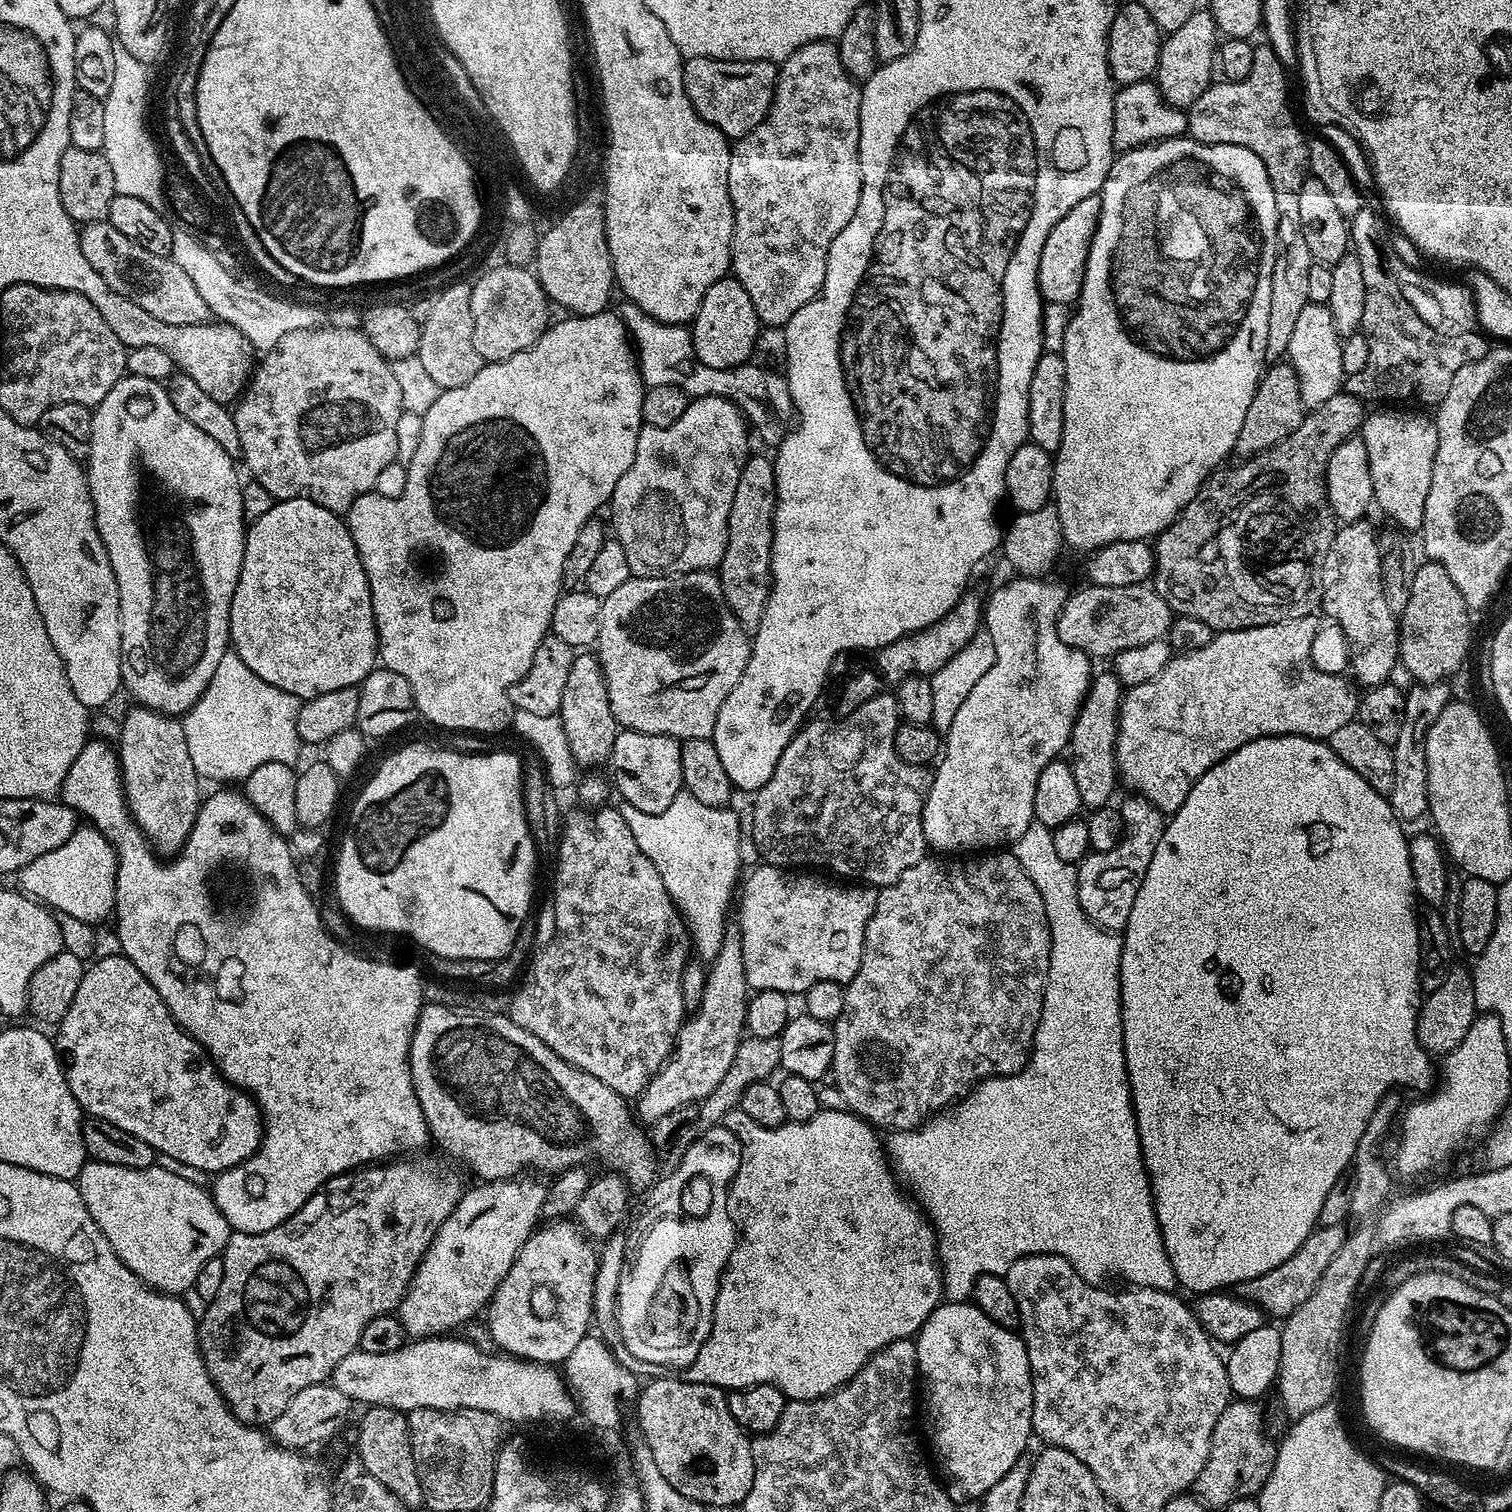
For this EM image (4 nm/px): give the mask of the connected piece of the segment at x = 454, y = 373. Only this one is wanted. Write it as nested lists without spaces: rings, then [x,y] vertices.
[[[464,283],[449,284],[431,297],[431,315],[420,326],[418,355],[423,368],[430,374],[430,378],[434,378],[434,382],[438,382],[441,390],[457,388],[470,382],[470,378],[474,378],[474,374],[478,374],[478,370],[486,363],[478,350],[474,350],[474,314],[470,314],[472,284]]]

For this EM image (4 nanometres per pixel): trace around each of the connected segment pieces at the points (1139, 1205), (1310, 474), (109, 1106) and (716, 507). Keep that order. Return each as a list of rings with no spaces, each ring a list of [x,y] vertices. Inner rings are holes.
[[[1033,823],[1011,845],[1012,855],[1018,858],[1022,870],[1030,874],[1030,882],[1038,886],[1038,894],[1042,894],[1042,902],[1046,906],[1048,925],[1052,927],[1052,949],[1050,950],[1050,966],[1048,980],[1044,983],[1044,1001],[1042,1014],[1038,1022],[1038,1030],[1034,1034],[1032,1050],[1028,1063],[1020,1072],[1009,1076],[991,1076],[989,1080],[981,1080],[967,1096],[961,1096],[955,1104],[929,1115],[918,1128],[896,1130],[886,1140],[886,1155],[894,1169],[895,1175],[906,1185],[909,1193],[914,1195],[915,1203],[926,1213],[931,1225],[936,1229],[940,1267],[944,1273],[943,1299],[948,1302],[964,1302],[971,1297],[974,1282],[980,1276],[994,1274],[1007,1277],[1010,1266],[1023,1256],[1038,1254],[1054,1254],[1066,1258],[1070,1266],[1087,1284],[1103,1285],[1107,1276],[1121,1276],[1129,1280],[1129,1285],[1136,1288],[1153,1288],[1163,1292],[1171,1292],[1177,1287],[1174,1266],[1170,1266],[1170,1258],[1166,1254],[1166,1246],[1162,1242],[1162,1234],[1156,1217],[1156,1207],[1152,1201],[1152,1187],[1148,1181],[1148,1171],[1140,1149],[1140,1135],[1136,1125],[1136,1115],[1132,1109],[1132,1088],[1128,1084],[1126,1070],[1126,1054],[1122,1042],[1122,1006],[1120,1005],[1120,959],[1122,958],[1122,940],[1115,932],[1099,928],[1094,921],[1080,909],[1076,897],[1078,878],[1077,865],[1062,862],[1054,850],[1052,829]]]
[[[1341,390],[1338,394],[1334,394],[1334,398],[1322,402],[1322,406],[1311,409],[1298,426],[1298,430],[1294,430],[1289,436],[1282,438],[1282,442],[1270,446],[1270,450],[1245,459],[1241,463],[1244,464],[1241,468],[1228,469],[1228,466],[1224,466],[1208,477],[1195,498],[1180,511],[1178,519],[1154,540],[1154,587],[1158,594],[1162,594],[1162,598],[1166,598],[1173,613],[1202,618],[1202,622],[1206,622],[1206,626],[1210,626],[1216,632],[1237,632],[1243,628],[1257,628],[1274,622],[1292,620],[1295,616],[1309,615],[1308,599],[1311,598],[1315,588],[1317,591],[1318,581],[1324,571],[1324,562],[1328,559],[1328,551],[1332,549],[1338,527],[1338,521],[1335,514],[1332,513],[1326,490],[1328,459],[1330,454],[1334,454],[1334,450],[1338,450],[1338,446],[1342,446],[1342,442],[1353,439],[1359,433],[1360,429],[1364,427],[1365,415],[1365,401],[1351,396],[1346,390]]]
[[[123,954],[102,956],[93,961],[93,964],[89,963],[85,967],[82,983],[78,986],[78,994],[74,994],[74,1002],[70,1002],[70,1010],[66,1010],[66,1014],[54,1032],[56,1051],[60,1054],[61,1064],[64,1065],[64,1077],[74,1098],[80,1103],[81,1109],[89,1117],[114,1122],[114,1126],[122,1126],[126,1134],[134,1134],[134,1138],[142,1138],[142,1142],[150,1145],[161,1157],[169,1156],[170,1159],[177,1160],[188,1168],[197,1168],[200,1172],[219,1174],[228,1168],[238,1166],[244,1160],[249,1160],[259,1150],[260,1140],[264,1137],[262,1113],[256,1101],[247,1092],[243,1092],[241,1088],[235,1088],[230,1081],[224,1079],[222,1073],[213,1064],[212,1057],[180,1027],[179,1022],[170,1014],[166,1002],[162,1002],[158,990],[154,990],[146,974],[142,974],[142,970],[134,966],[134,962],[130,962]]]
[[[698,396],[689,399],[686,414],[678,418],[678,422],[665,428],[641,427],[638,434],[638,446],[634,450],[634,462],[630,462],[630,470],[618,478],[618,486],[614,486],[614,494],[610,501],[612,508],[612,528],[614,539],[620,543],[622,550],[626,550],[626,562],[630,562],[632,576],[679,576],[682,572],[706,572],[719,569],[722,558],[726,554],[728,541],[728,523],[730,522],[730,506],[734,502],[734,490],[738,490],[740,468],[750,455],[748,449],[749,425],[740,410],[739,404],[726,396]]]

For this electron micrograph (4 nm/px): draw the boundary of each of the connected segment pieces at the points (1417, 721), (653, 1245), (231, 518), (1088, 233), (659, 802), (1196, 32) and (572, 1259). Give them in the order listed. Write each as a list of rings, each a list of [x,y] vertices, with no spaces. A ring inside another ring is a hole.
[[[1437,682],[1434,684],[1411,685],[1404,697],[1404,717],[1402,718],[1402,730],[1398,730],[1398,738],[1391,745],[1394,754],[1394,784],[1386,794],[1388,805],[1394,810],[1394,814],[1401,822],[1408,820],[1420,820],[1429,815],[1428,811],[1428,771],[1426,770],[1426,734],[1428,727],[1434,722],[1434,718],[1448,704],[1450,693],[1448,684]]]
[[[723,1124],[711,1127],[710,1130],[695,1137],[692,1144],[683,1149],[682,1162],[676,1167],[669,1180],[662,1186],[662,1196],[654,1206],[650,1207],[638,1220],[636,1228],[624,1242],[624,1260],[626,1265],[621,1267],[619,1274],[618,1290],[616,1291],[616,1325],[617,1335],[622,1342],[623,1351],[628,1352],[645,1366],[666,1366],[668,1368],[680,1368],[686,1370],[693,1364],[694,1358],[698,1356],[698,1350],[702,1348],[709,1338],[710,1330],[713,1329],[714,1302],[717,1298],[717,1290],[720,1288],[720,1279],[723,1276],[724,1268],[733,1254],[738,1239],[738,1229],[735,1225],[730,1205],[728,1202],[728,1190],[731,1180],[738,1172],[741,1165],[741,1142],[730,1128]]]
[[[131,374],[123,376],[114,386],[114,390],[110,390],[110,394],[106,394],[106,398],[102,398],[102,402],[96,405],[92,413],[92,445],[86,457],[86,475],[88,478],[88,489],[92,495],[92,505],[94,506],[94,514],[96,515],[96,525],[98,526],[98,534],[102,538],[102,542],[108,551],[110,558],[110,566],[116,575],[118,582],[118,598],[120,599],[120,633],[122,634],[122,688],[126,693],[129,692],[133,696],[135,703],[142,708],[149,708],[155,712],[164,712],[167,716],[183,717],[193,706],[202,698],[202,694],[206,690],[206,686],[210,686],[210,678],[214,678],[214,669],[217,668],[222,654],[226,654],[230,650],[230,637],[228,635],[228,623],[230,622],[230,602],[234,602],[234,590],[238,586],[238,578],[242,570],[242,558],[244,557],[244,538],[246,535],[246,521],[242,514],[242,479],[236,473],[234,465],[234,457],[226,454],[226,450],[222,450],[222,446],[218,446],[218,442],[214,442],[214,438],[210,438],[210,434],[206,434],[202,430],[198,430],[198,426],[194,426],[191,422],[186,422],[186,418],[182,418],[182,414],[178,414],[174,402],[170,402],[170,394],[167,387],[161,381],[151,380],[150,378],[138,378]]]
[[[1099,195],[1082,198],[1082,202],[1077,202],[1067,214],[1062,214],[1054,230],[1050,230],[1050,238],[1046,238],[1046,246],[1042,246],[1042,258],[1038,262],[1038,286],[1047,303],[1062,302],[1072,306],[1079,301],[1086,274],[1086,258],[1090,254],[1090,242],[1096,233],[1099,217]]]
[[[617,731],[610,757],[611,783],[620,791],[620,800],[642,810],[642,814],[662,814],[684,788],[681,741],[662,734]]]
[[[1207,10],[1192,11],[1190,18],[1186,18],[1186,22],[1178,26],[1178,30],[1163,37],[1154,83],[1166,98],[1166,102],[1187,110],[1196,101],[1198,94],[1208,89],[1208,85],[1214,80],[1217,43],[1218,29],[1211,12]]]
[[[556,1218],[545,1224],[548,1224],[545,1228],[544,1225],[537,1227],[520,1248],[514,1258],[514,1266],[510,1266],[510,1274],[502,1278],[498,1290],[492,1295],[486,1317],[488,1332],[501,1353],[537,1364],[560,1366],[570,1358],[570,1354],[574,1354],[574,1346],[578,1346],[593,1327],[592,1303],[598,1252],[593,1241],[571,1219]]]

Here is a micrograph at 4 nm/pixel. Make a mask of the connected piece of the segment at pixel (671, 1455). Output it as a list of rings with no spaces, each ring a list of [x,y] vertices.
[[[680,1378],[680,1380],[652,1380],[645,1388],[643,1385],[639,1389],[634,1405],[636,1405],[636,1420],[640,1423],[639,1435],[648,1443],[650,1451],[654,1453],[654,1462],[658,1462],[658,1470],[662,1470],[662,1478],[666,1478],[666,1482],[670,1482],[670,1486],[674,1486],[674,1490],[686,1494],[686,1498],[694,1498],[705,1506],[713,1504],[716,1508],[728,1508],[731,1504],[736,1504],[736,1506],[743,1505],[746,1494],[750,1494],[750,1486],[754,1486],[752,1440],[749,1433],[740,1427],[739,1422],[734,1418],[734,1414],[730,1414],[730,1406],[728,1405],[725,1389],[715,1388],[712,1384],[695,1384],[686,1378]]]

